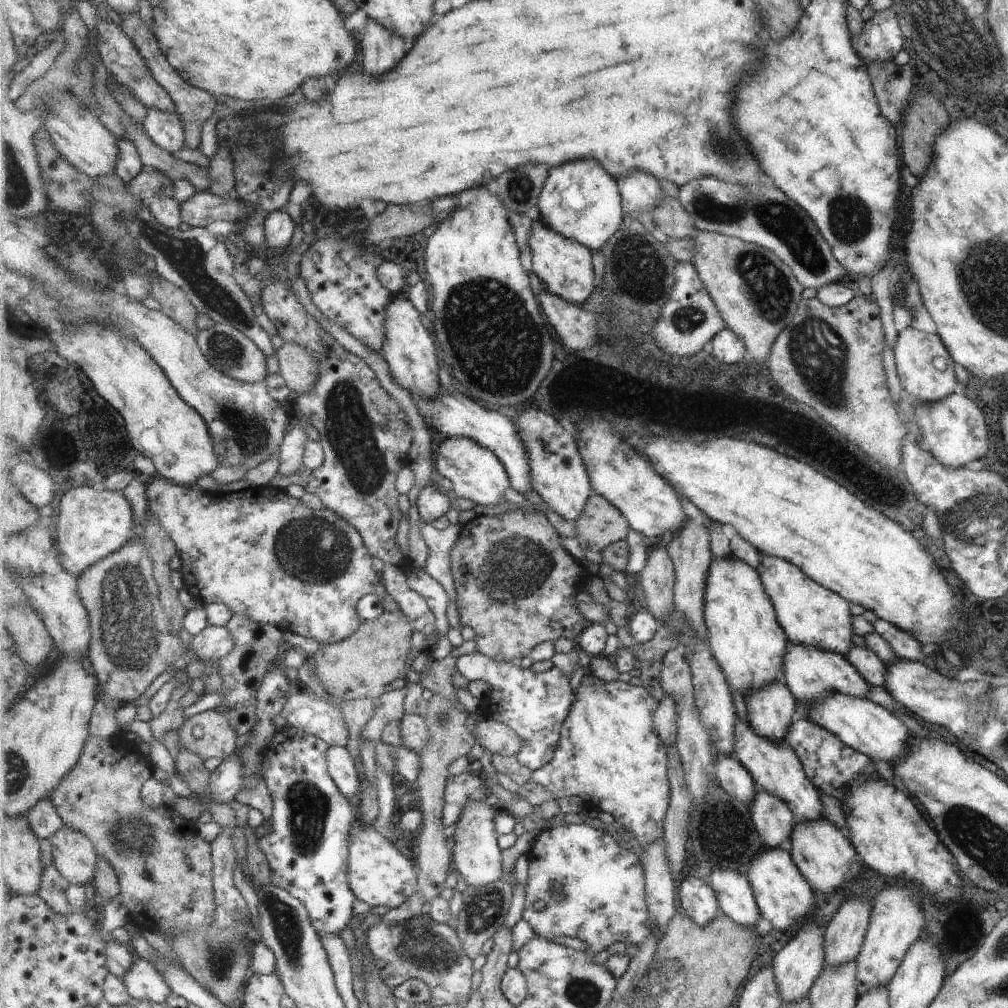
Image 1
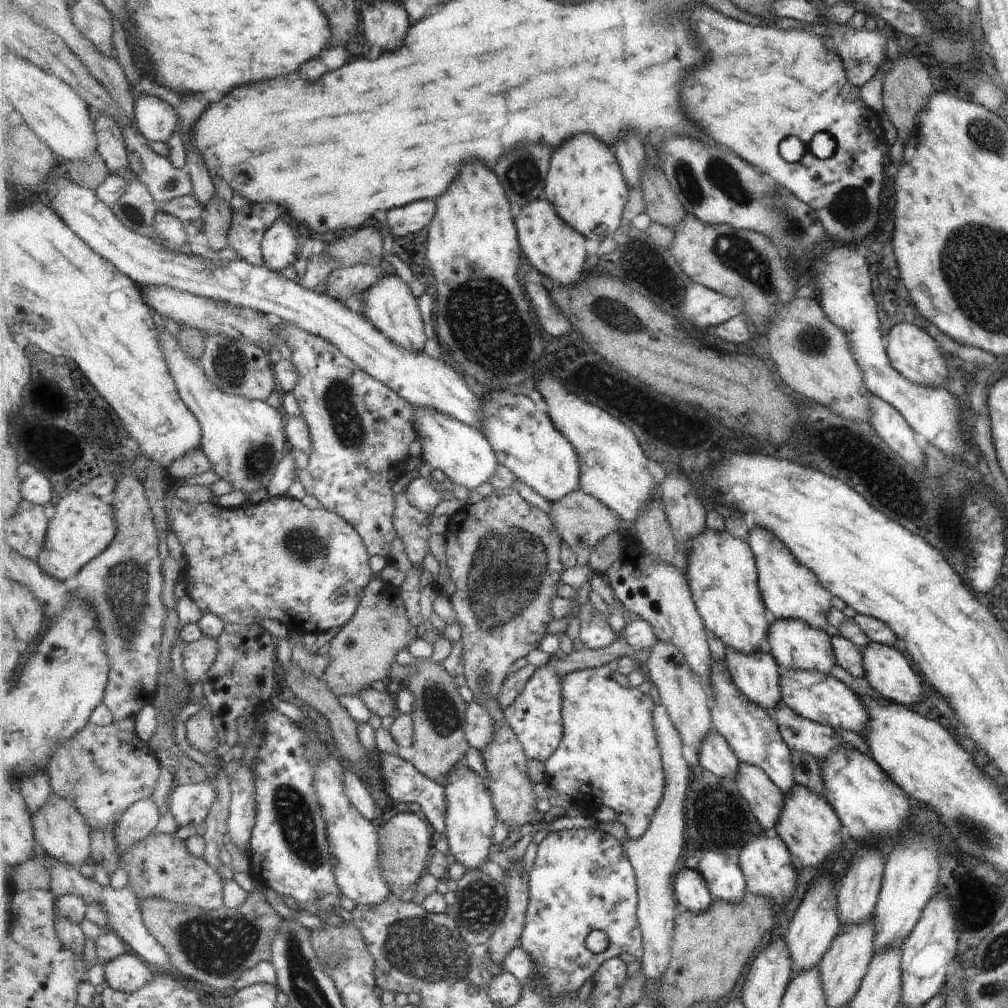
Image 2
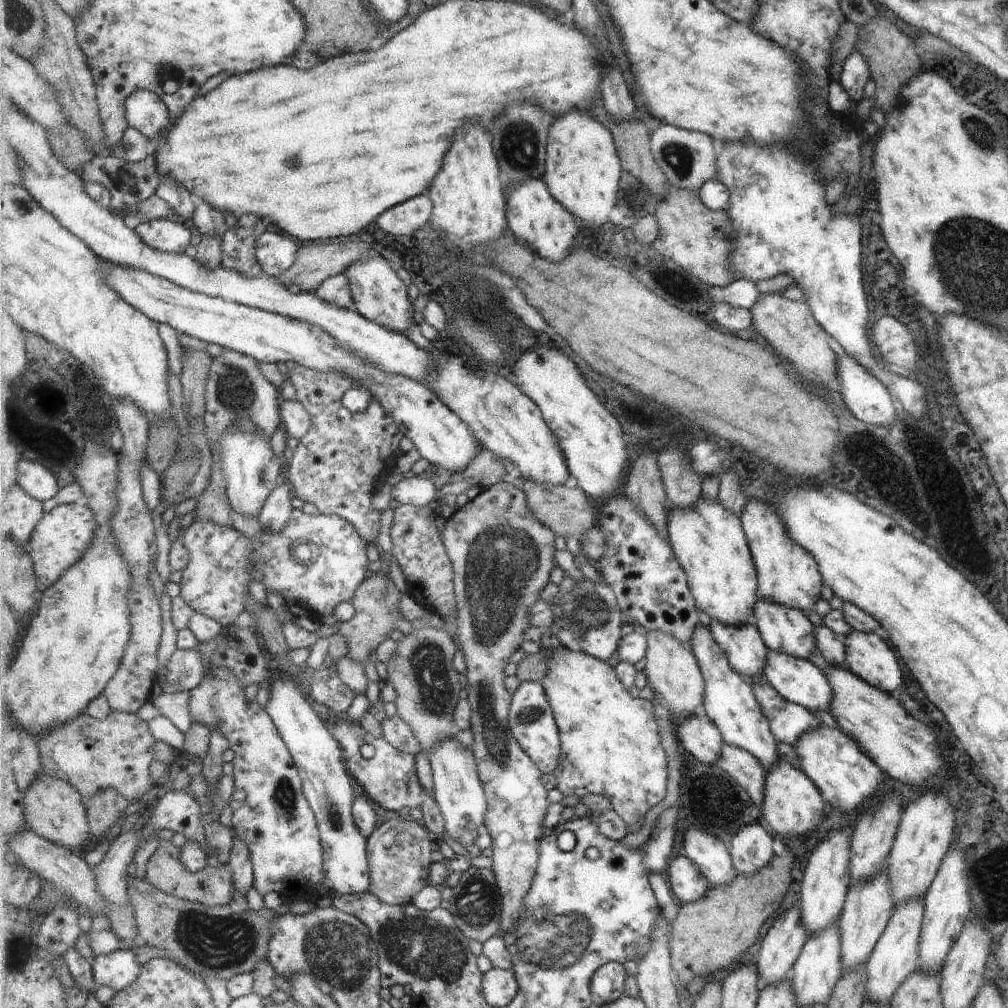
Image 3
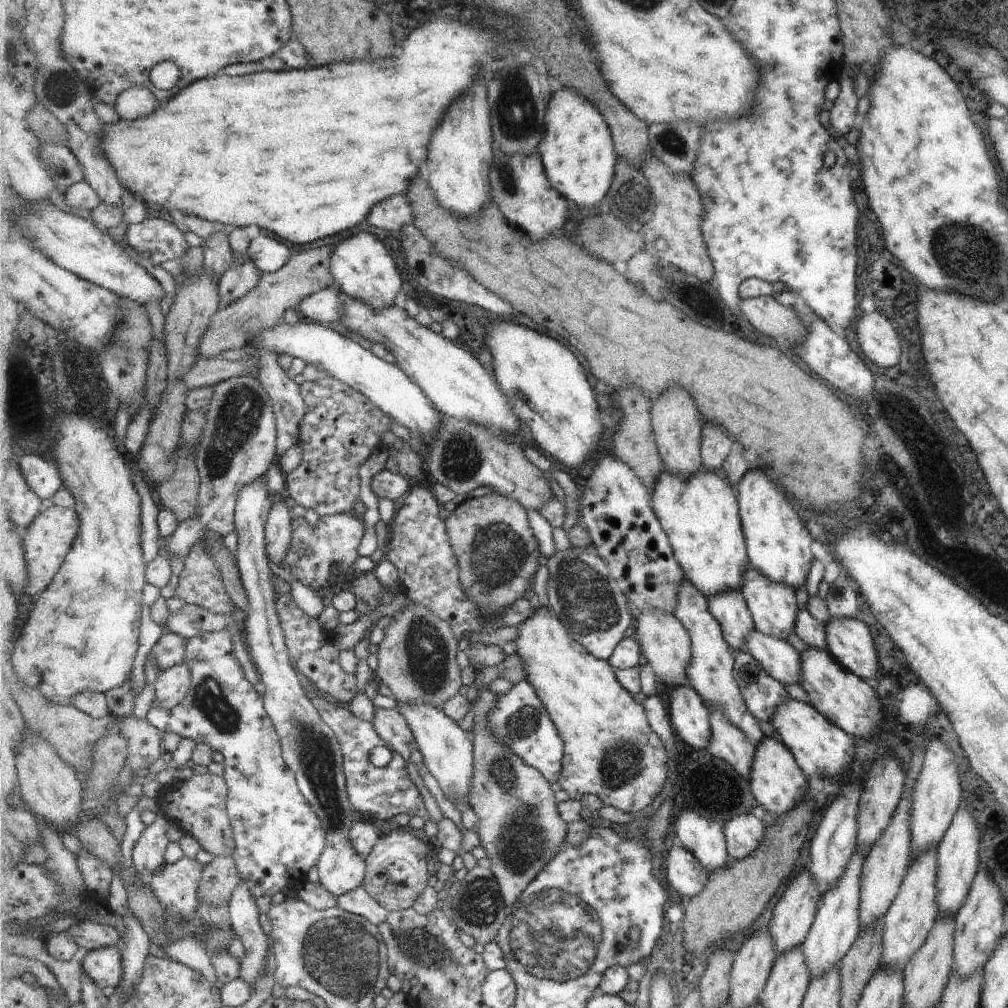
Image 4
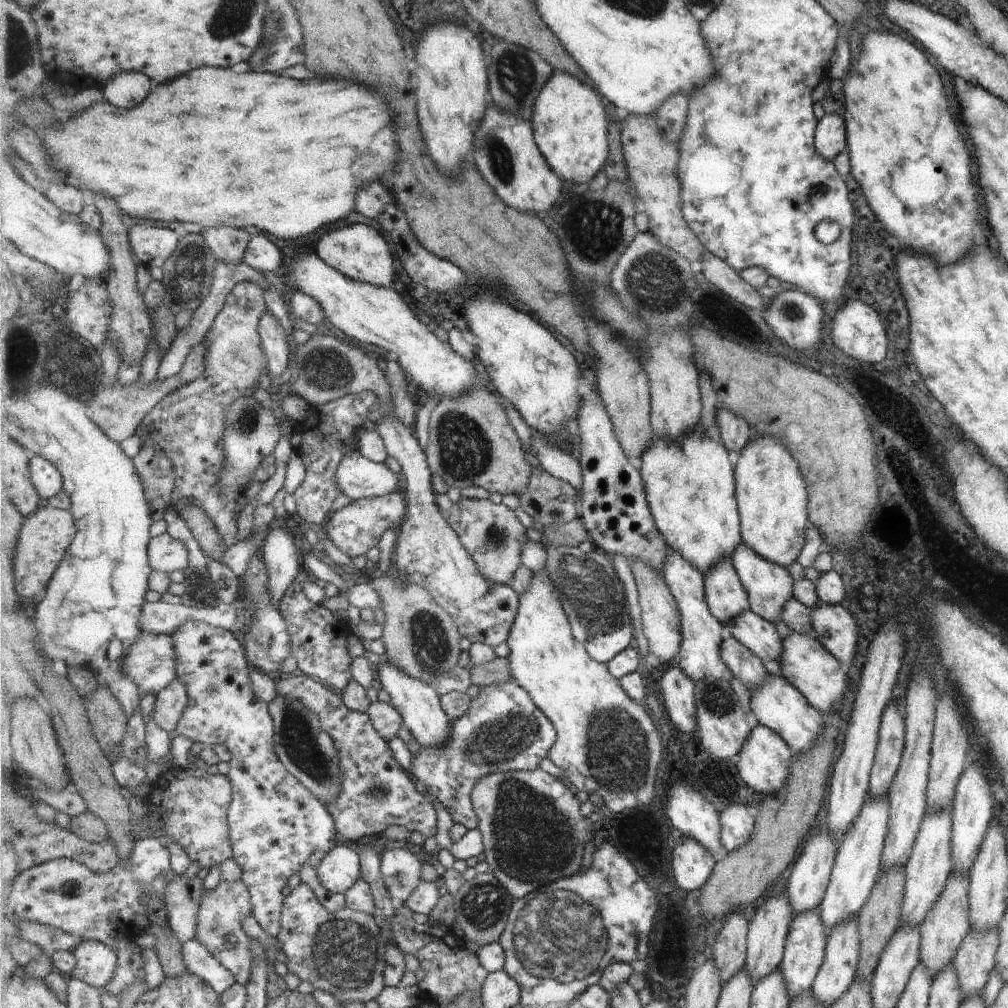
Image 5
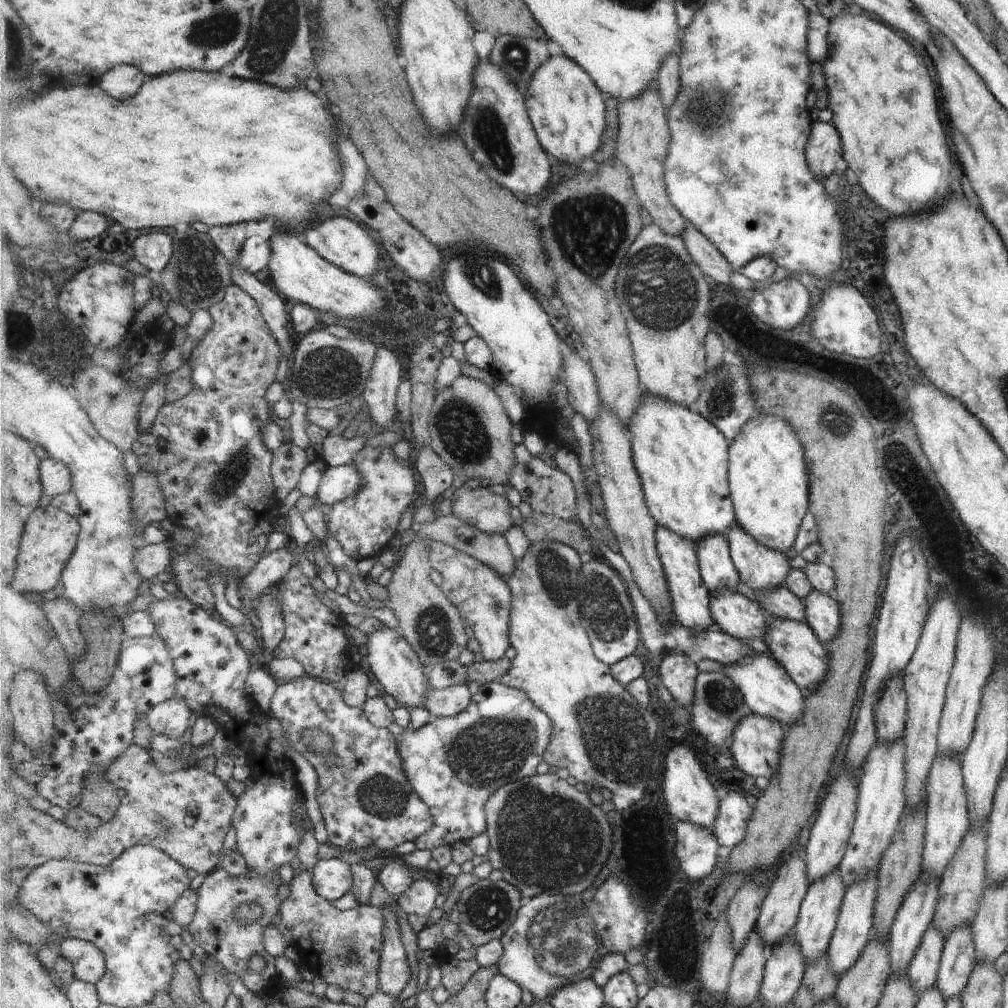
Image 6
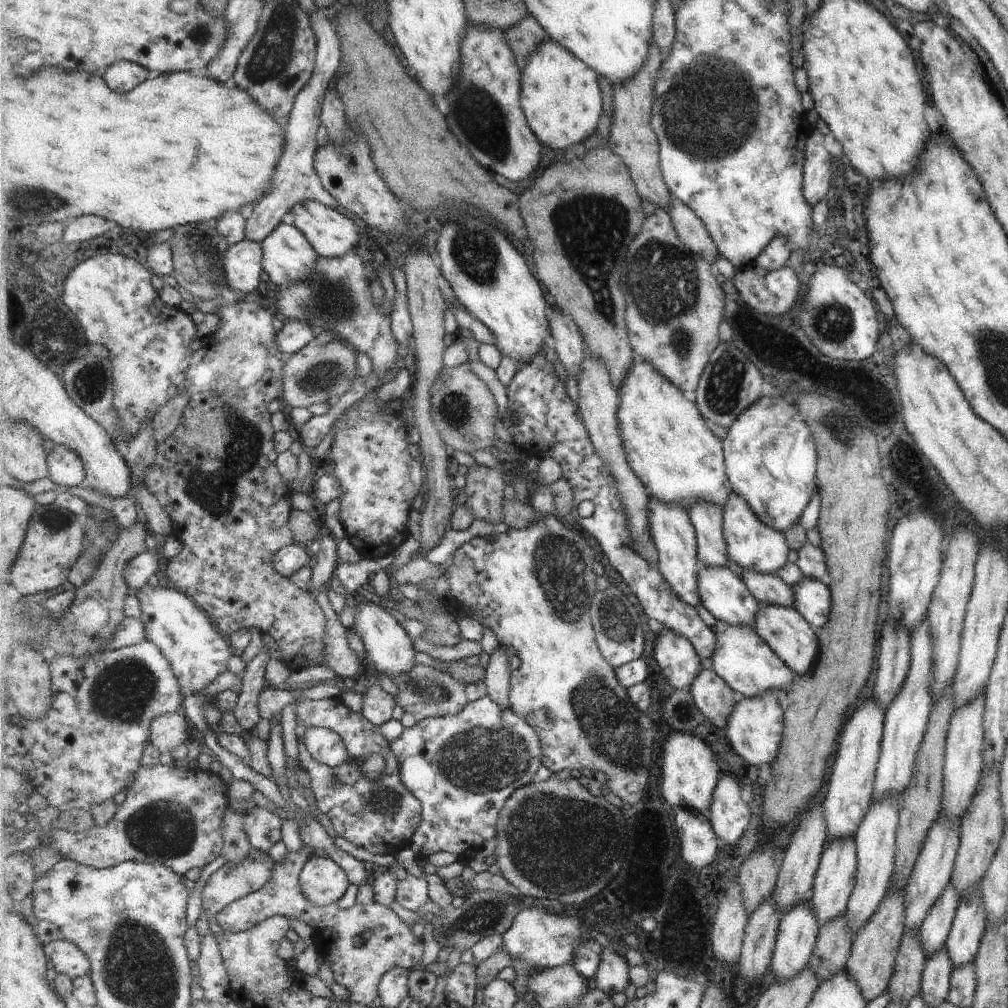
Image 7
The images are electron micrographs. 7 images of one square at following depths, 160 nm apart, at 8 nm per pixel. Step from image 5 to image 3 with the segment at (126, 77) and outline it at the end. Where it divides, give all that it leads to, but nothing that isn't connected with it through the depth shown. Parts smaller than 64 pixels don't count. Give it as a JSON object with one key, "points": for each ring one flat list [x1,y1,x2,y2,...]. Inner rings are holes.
{"points":[[135,91,126,100,125,119,147,138,156,138,168,128,170,112,163,99,154,92]]}

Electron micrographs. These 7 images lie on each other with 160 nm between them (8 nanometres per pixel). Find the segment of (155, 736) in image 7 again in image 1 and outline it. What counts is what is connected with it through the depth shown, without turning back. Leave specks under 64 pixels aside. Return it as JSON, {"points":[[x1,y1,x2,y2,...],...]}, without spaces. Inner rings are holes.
{"points":[[209,625,200,635,192,637,191,648,196,658,213,662,230,655,235,648,235,641,226,626]]}

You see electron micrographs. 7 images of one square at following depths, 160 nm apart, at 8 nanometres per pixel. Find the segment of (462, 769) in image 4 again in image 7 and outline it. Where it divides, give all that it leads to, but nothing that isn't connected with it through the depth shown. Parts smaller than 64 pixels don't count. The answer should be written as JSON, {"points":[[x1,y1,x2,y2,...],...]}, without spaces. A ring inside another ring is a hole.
{"points":[[367,602,361,603,358,607,353,628,366,648,364,654,373,662,375,669,391,679,393,676,403,676,415,670,419,652,413,646,413,640,409,638,405,628,385,608,382,608,381,604,377,606]]}

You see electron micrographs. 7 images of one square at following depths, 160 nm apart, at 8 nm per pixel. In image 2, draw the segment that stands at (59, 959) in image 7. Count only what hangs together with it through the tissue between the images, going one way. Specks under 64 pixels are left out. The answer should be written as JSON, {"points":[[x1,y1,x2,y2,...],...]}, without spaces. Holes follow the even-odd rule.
{"points":[[129,950,118,959,102,962,104,978,112,989,132,993,154,977,154,970,135,952]]}

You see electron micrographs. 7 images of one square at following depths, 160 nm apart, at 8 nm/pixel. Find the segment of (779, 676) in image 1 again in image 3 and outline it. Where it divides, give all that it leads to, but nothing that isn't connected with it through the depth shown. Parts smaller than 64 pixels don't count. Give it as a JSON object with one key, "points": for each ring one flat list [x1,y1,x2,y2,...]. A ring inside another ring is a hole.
{"points":[[709,497,689,509,674,506,669,512,669,543,686,570,698,608,728,625,755,625,758,570,740,516]]}

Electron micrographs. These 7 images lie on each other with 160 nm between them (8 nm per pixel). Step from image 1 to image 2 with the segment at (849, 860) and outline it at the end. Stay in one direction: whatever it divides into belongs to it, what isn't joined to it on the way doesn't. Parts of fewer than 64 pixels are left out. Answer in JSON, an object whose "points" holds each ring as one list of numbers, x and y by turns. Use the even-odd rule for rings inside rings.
{"points":[[796,783,793,791,787,791,784,796,782,816,774,828,787,848,790,848,791,854,796,856,798,864,815,868,829,858,831,850,841,848,839,828,842,823,823,796,816,795,804,786]]}

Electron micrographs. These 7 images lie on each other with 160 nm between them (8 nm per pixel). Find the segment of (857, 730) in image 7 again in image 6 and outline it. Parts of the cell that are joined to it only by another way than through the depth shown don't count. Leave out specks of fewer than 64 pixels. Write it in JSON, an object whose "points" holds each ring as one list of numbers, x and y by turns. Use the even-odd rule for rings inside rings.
{"points":[[841,770,835,776,835,780,831,782,830,788,827,788,827,796,823,798,817,818,809,830,807,843,802,849,809,881,827,876,831,870,838,868,838,864,842,861,842,857,849,847,851,824,855,818,855,798,857,798,857,781,853,780,845,770]]}

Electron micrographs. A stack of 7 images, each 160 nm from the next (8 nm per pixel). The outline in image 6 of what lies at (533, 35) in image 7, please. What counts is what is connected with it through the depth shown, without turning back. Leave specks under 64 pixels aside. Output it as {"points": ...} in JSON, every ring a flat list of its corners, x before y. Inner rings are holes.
{"points":[[501,36,496,38,489,60,499,66,515,86,531,88,535,72,549,60,550,48,535,37]]}

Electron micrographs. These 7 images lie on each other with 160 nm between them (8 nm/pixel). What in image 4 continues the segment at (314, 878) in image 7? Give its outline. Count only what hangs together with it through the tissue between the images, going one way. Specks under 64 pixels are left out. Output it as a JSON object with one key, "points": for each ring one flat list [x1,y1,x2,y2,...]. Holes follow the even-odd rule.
{"points":[[261,476,251,484,243,486,243,491,239,492,235,510,238,537,235,556,249,598,249,606,245,611,246,620,243,622,243,640,255,663,259,680,265,685,264,706,282,741,287,765,295,774,300,792,318,813,325,828,327,847,323,850,322,859,317,866,319,883,335,897,339,897,363,886,367,864,351,844,350,831,356,815,346,788,342,745,335,732,323,721,321,714,313,706,308,697,307,683,297,669,291,666,286,633,283,632,282,621,275,604,279,596,277,576,269,566,266,552,266,525,271,508,274,508,274,497,267,492,266,482]]}

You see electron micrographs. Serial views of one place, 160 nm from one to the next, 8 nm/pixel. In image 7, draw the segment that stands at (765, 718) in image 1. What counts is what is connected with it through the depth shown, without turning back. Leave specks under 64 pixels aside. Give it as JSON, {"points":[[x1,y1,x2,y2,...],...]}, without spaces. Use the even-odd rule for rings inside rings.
{"points":[[703,501,689,508,691,522,698,534,699,559,710,567,726,567,730,560,724,531,724,508]]}

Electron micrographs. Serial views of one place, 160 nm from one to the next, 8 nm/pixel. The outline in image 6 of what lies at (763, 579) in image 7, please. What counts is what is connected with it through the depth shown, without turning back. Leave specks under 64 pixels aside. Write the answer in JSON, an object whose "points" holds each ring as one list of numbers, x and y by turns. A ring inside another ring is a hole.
{"points":[[786,587,767,590,767,592,755,592,755,594,760,605,775,617,805,624,805,612,802,601,790,594]]}

